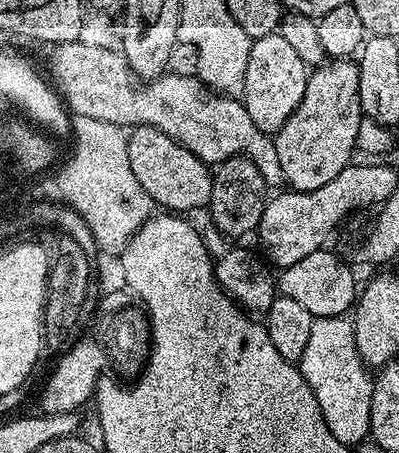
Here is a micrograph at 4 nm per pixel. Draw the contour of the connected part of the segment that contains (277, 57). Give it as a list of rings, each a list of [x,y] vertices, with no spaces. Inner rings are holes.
[[[280,31],[254,40],[251,54],[247,54],[247,78],[243,97],[247,114],[251,114],[251,122],[255,122],[259,130],[277,133],[299,106],[310,75],[310,69],[303,58],[299,58],[299,53],[284,40]]]

